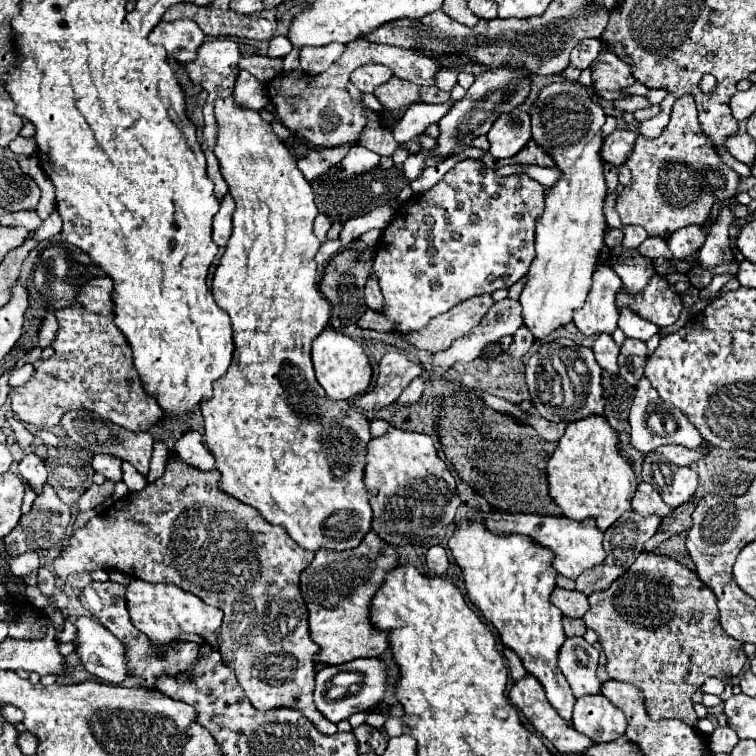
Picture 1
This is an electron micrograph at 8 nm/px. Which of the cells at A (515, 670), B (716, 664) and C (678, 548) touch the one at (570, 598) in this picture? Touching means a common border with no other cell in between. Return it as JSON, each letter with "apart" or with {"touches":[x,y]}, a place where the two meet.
{"A":"apart","B":{"touches":[588,608]},"C":"apart"}

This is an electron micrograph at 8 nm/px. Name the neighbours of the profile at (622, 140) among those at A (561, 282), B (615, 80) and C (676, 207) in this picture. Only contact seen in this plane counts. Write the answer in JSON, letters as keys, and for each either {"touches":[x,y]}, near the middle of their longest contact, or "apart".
{"A":{"touches":[600,152]},"B":"apart","C":{"touches":[632,150]}}

